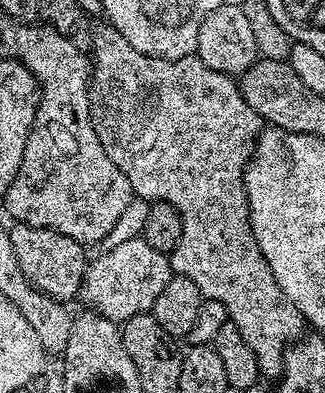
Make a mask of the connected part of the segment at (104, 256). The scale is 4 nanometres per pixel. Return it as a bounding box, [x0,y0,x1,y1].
[82,237,174,325]

